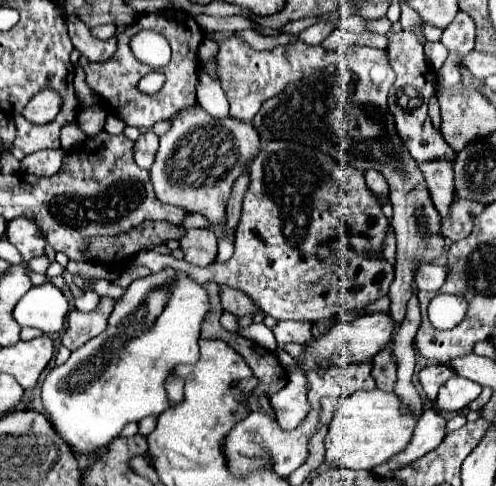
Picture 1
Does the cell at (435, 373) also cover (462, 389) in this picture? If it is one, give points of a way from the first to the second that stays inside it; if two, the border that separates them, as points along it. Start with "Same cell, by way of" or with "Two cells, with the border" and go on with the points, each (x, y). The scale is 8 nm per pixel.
Two cells, with the border (435, 403), (439, 389), (445, 384), (445, 381), (447, 381), (447, 379), (450, 379), (452, 376), (455, 375)

